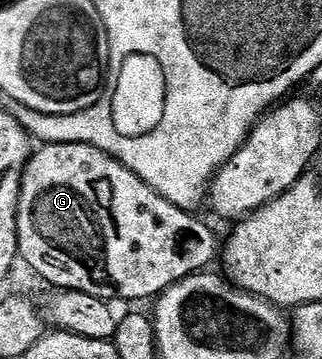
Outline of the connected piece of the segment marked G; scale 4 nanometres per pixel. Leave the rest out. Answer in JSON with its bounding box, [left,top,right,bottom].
[16,142,222,300]

